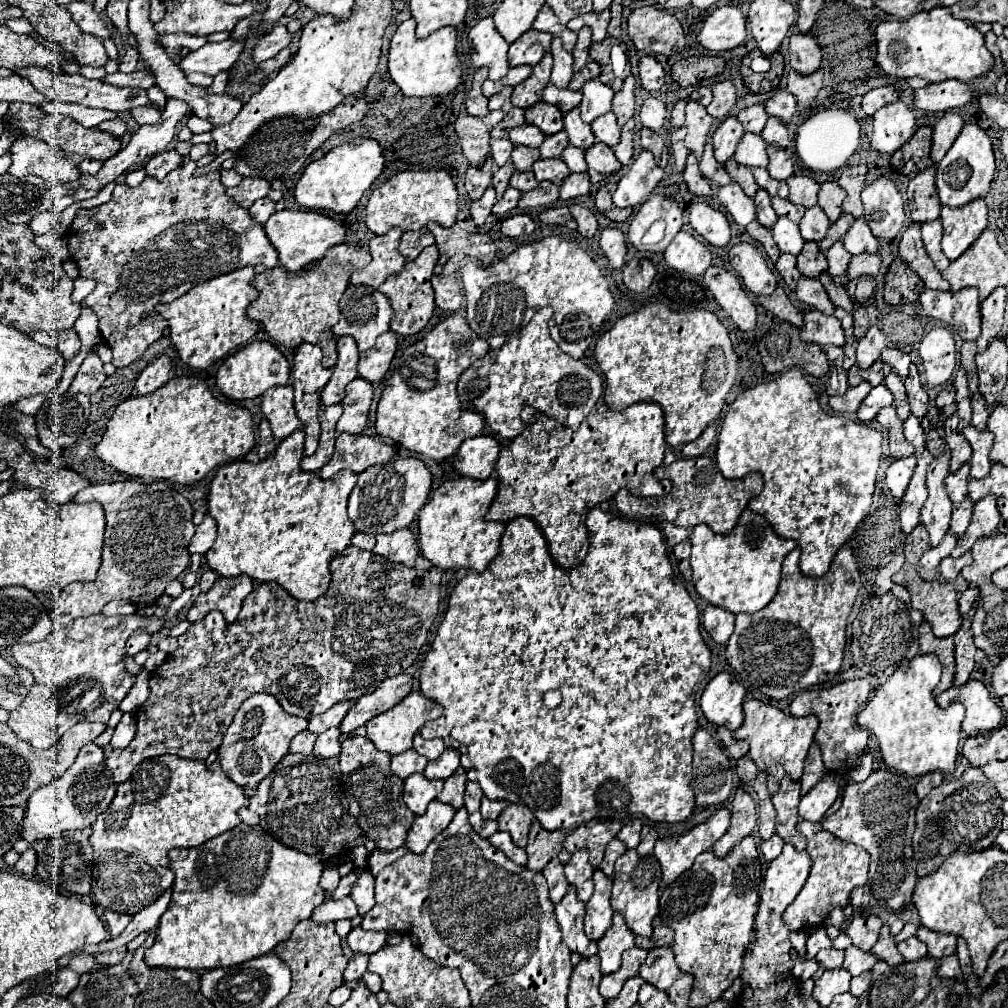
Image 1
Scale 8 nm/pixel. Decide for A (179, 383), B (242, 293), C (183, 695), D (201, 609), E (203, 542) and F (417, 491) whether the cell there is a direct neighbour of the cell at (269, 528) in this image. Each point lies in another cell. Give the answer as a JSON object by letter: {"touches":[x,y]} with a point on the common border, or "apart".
{"A":{"touches":[229,462]},"B":"apart","C":{"touches":[318,596]},"D":{"touches":[238,576]},"E":{"touches":[216,531]},"F":{"touches":[347,505]}}

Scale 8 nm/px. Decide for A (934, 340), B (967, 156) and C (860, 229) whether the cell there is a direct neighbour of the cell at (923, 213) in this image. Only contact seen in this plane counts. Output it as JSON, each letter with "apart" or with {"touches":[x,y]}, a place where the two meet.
{"A":"apart","B":{"touches":[935,187]},"C":"apart"}

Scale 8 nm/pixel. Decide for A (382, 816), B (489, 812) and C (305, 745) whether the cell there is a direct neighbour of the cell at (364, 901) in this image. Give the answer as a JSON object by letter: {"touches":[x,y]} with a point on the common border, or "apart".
{"A":"apart","B":"apart","C":"apart"}

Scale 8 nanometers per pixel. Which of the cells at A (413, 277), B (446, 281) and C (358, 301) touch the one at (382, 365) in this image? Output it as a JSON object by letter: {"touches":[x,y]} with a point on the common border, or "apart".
{"A":{"touches":[394,332]},"B":"apart","C":{"touches":[375,341]}}

